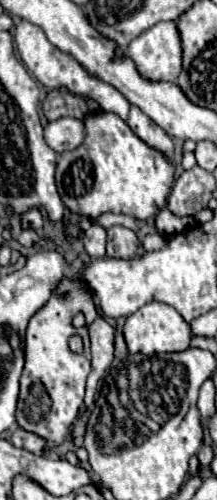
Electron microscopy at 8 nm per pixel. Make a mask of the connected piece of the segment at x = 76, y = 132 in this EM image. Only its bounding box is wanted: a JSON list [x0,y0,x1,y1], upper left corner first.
[45,118,83,152]

